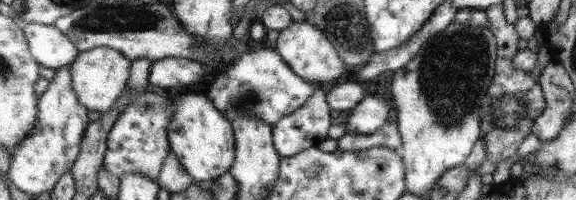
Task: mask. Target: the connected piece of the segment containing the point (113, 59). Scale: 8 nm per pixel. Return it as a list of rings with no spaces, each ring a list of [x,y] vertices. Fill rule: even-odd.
[[[100,46],[88,51],[79,51],[69,71],[71,78],[74,79],[74,91],[78,95],[79,102],[87,107],[88,111],[103,115],[113,108],[121,94],[125,92],[131,77],[131,61],[118,50]]]

